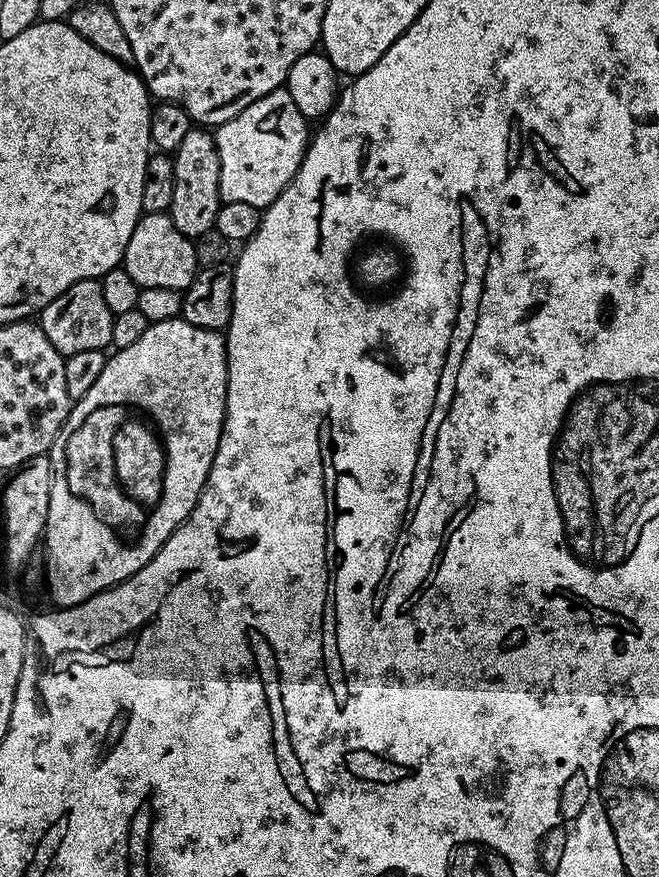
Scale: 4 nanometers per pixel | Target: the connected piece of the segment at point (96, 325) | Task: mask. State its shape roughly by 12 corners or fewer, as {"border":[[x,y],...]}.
{"border":[[99,279],[74,282],[38,313],[65,358],[107,349],[112,318]]}

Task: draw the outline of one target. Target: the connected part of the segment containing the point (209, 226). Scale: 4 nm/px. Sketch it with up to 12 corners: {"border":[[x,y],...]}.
{"border":[[192,126],[174,151],[167,213],[182,234],[215,229],[215,135]]}

